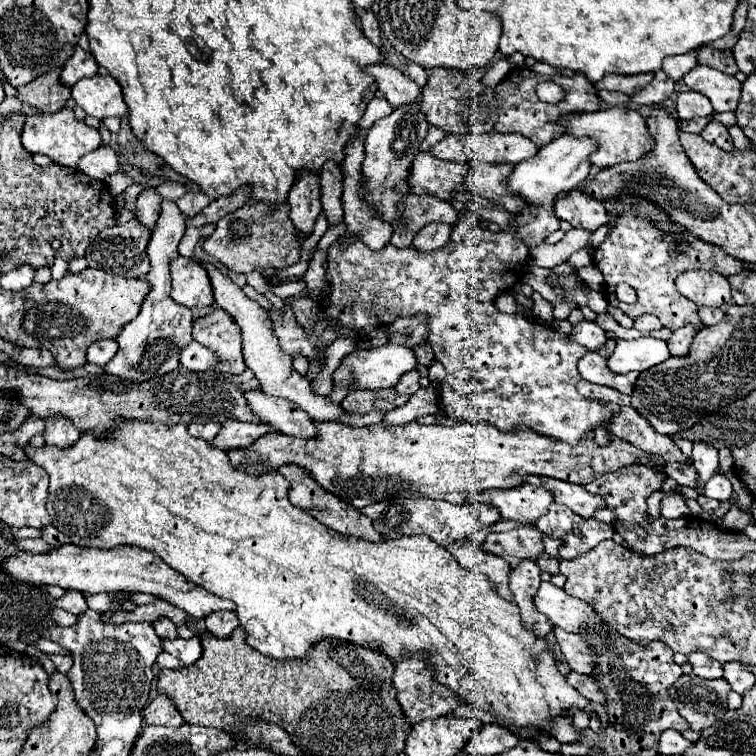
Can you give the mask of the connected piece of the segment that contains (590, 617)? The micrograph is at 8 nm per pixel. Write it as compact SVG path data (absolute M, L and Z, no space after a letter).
M542 582L538 594L534 596L536 608L546 614L556 628L562 628L566 632L582 632L584 626L598 628L602 626L606 630L606 624L594 616L594 610L590 604L582 600L574 600L574 596L566 594L562 588L556 588L552 582Z

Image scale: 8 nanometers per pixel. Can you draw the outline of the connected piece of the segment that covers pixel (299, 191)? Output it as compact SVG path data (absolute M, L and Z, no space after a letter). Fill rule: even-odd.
M300 172L296 184L290 190L288 204L290 204L290 220L294 222L294 228L298 228L300 240L308 238L314 230L318 214L322 212L318 176L310 172Z

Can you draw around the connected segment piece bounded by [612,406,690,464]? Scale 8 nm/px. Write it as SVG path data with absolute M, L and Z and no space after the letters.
M630 406L620 408L620 412L614 416L612 434L634 444L636 448L642 448L648 454L662 456L664 462L690 464L688 456L684 456L680 452L680 448L672 442L670 436L662 436L662 434L654 432L650 422Z

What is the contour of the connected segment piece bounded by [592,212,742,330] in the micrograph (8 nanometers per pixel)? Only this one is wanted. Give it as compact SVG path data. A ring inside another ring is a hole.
M626 212L624 216L618 218L618 226L610 228L606 240L594 252L592 262L604 274L606 298L610 306L622 310L630 318L654 314L668 330L678 330L686 324L692 324L696 330L704 328L702 320L698 318L698 306L678 296L674 288L674 280L678 274L686 270L714 270L728 278L742 270L742 262L734 260L732 256L726 256L726 252L718 250L718 246L706 244L696 236L690 236L690 232L682 232L680 228L672 228L672 238L670 238L662 230L654 228L650 220L638 218L634 212ZM618 282L628 282L636 290L638 300L634 304L624 304L616 298L614 286Z

